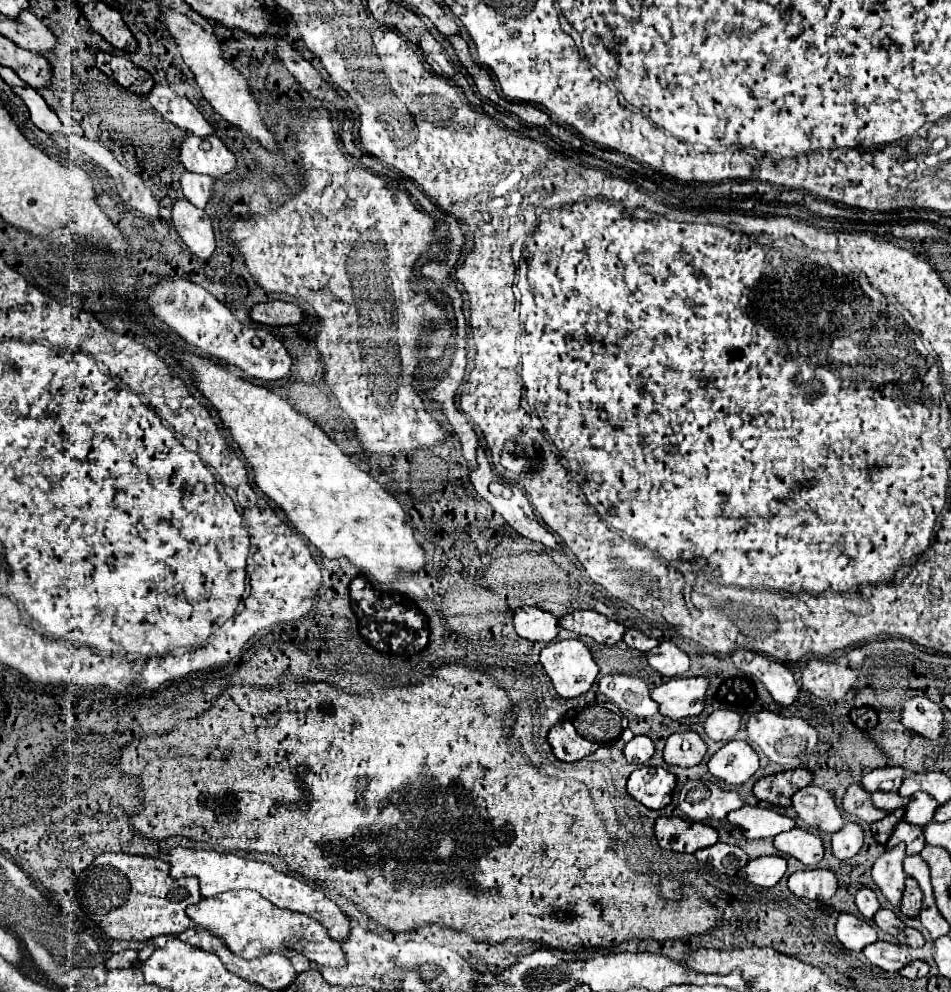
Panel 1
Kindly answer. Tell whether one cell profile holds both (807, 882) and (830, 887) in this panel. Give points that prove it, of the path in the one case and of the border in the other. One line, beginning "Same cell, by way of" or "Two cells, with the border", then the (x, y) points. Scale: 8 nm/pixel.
Same cell, by way of (818, 875)

